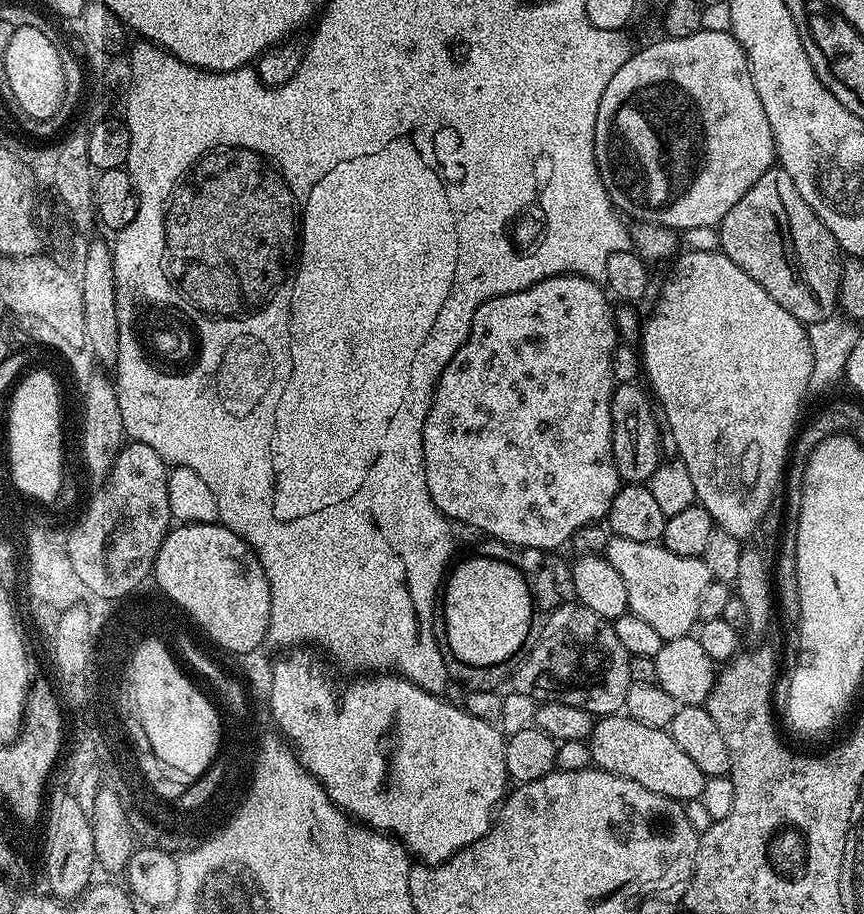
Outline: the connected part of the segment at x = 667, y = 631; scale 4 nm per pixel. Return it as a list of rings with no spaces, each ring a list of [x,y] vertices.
[[[621,536],[609,539],[606,555],[610,566],[614,566],[614,570],[622,574],[622,582],[626,582],[628,611],[638,614],[662,639],[682,638],[697,627],[702,590],[713,581],[701,557],[679,556],[666,550],[663,543],[634,542]]]

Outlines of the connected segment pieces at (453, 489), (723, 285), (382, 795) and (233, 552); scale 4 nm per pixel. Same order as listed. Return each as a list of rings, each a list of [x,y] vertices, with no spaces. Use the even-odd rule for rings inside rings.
[[[565,274],[546,278],[526,290],[496,296],[478,306],[466,342],[458,350],[458,354],[450,358],[444,373],[436,383],[436,393],[432,395],[432,405],[424,423],[426,486],[430,490],[430,498],[434,498],[434,506],[438,506],[438,510],[443,516],[447,516],[449,521],[457,525],[469,524],[470,527],[485,532],[492,540],[501,540],[519,548],[560,550],[563,544],[565,546],[571,541],[576,531],[607,517],[610,506],[622,487],[612,453],[612,359],[618,347],[618,329],[616,312],[611,303],[613,304],[613,301],[609,293],[597,281],[587,280],[584,276]]]
[[[685,251],[676,259],[676,263],[669,272],[663,286],[654,314],[647,320],[640,330],[642,348],[640,347],[640,361],[645,377],[648,376],[652,386],[651,393],[655,396],[663,419],[666,418],[673,442],[678,450],[678,458],[688,469],[694,485],[697,503],[700,503],[710,514],[717,527],[726,530],[728,534],[739,540],[746,540],[765,516],[776,492],[782,482],[790,449],[794,440],[796,422],[800,412],[802,400],[807,397],[808,382],[813,366],[812,348],[807,327],[800,320],[794,318],[771,298],[762,286],[750,278],[744,270],[723,252]]]
[[[302,648],[296,656],[291,656],[280,664],[276,672],[276,687],[273,687],[271,694],[271,710],[279,733],[294,749],[309,774],[320,781],[324,792],[332,799],[332,803],[336,804],[343,812],[347,812],[353,820],[369,828],[374,828],[377,832],[386,832],[388,835],[396,837],[417,861],[425,864],[443,864],[466,846],[482,839],[492,827],[494,813],[499,809],[510,788],[506,770],[506,754],[504,753],[505,733],[496,724],[486,722],[482,718],[474,718],[474,714],[470,714],[467,708],[459,703],[451,704],[450,701],[443,700],[445,698],[443,695],[422,690],[422,686],[418,686],[412,680],[407,680],[405,676],[399,674],[372,674],[367,678],[356,678],[353,684],[346,685],[339,692],[324,677],[324,668],[316,661],[315,654],[317,655],[315,651]]]
[[[177,523],[169,531],[168,537],[156,555],[154,581],[159,591],[168,589],[187,608],[191,608],[201,623],[216,636],[220,643],[234,649],[247,649],[257,645],[261,636],[266,632],[268,606],[270,605],[270,586],[264,568],[256,557],[252,545],[246,543],[234,530],[225,524],[182,524]]]

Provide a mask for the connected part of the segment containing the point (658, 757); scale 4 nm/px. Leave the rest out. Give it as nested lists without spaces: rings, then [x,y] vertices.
[[[626,714],[599,717],[592,725],[592,734],[587,739],[595,767],[654,790],[677,802],[701,799],[706,777],[696,763],[674,743],[672,735],[663,728],[642,726]]]

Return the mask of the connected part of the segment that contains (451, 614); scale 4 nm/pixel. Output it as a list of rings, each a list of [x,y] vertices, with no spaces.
[[[490,554],[472,556],[455,568],[456,565],[451,569],[442,588],[442,632],[443,635],[444,632],[448,635],[447,651],[451,655],[453,652],[462,663],[469,664],[472,668],[492,668],[495,664],[506,663],[520,647],[523,649],[529,643],[528,631],[532,628],[534,605],[530,590],[526,586],[526,578],[522,578],[515,566],[496,560]]]

